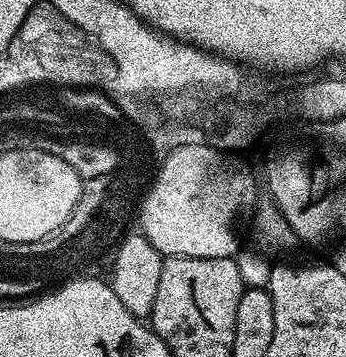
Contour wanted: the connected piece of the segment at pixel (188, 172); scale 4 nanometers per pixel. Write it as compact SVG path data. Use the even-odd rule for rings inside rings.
M216 147L181 148L169 156L169 164L161 168L161 180L155 181L153 193L145 204L145 240L155 246L162 258L186 256L187 258L233 258L242 247L241 232L237 227L241 219L254 211L258 203L257 184L253 172L245 164L232 164L220 156Z

